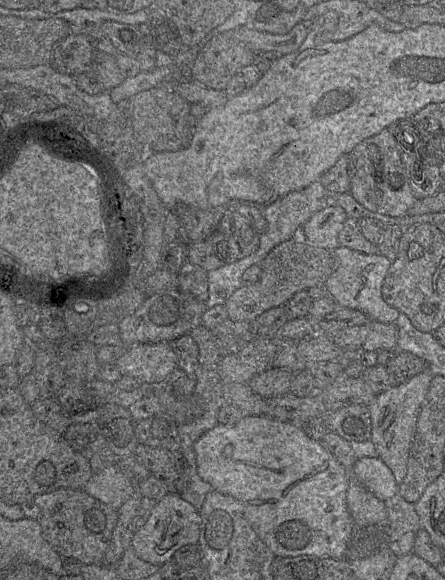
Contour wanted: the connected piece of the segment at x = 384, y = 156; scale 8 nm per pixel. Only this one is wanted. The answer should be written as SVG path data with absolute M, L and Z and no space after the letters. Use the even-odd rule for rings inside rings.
M384 128L378 134L361 141L347 155L349 156L349 192L354 199L370 211L387 215L393 219L406 218L417 198L410 187L408 173L402 163L398 142L393 133L388 128ZM371 189L381 191L381 203L374 203L368 199Z

